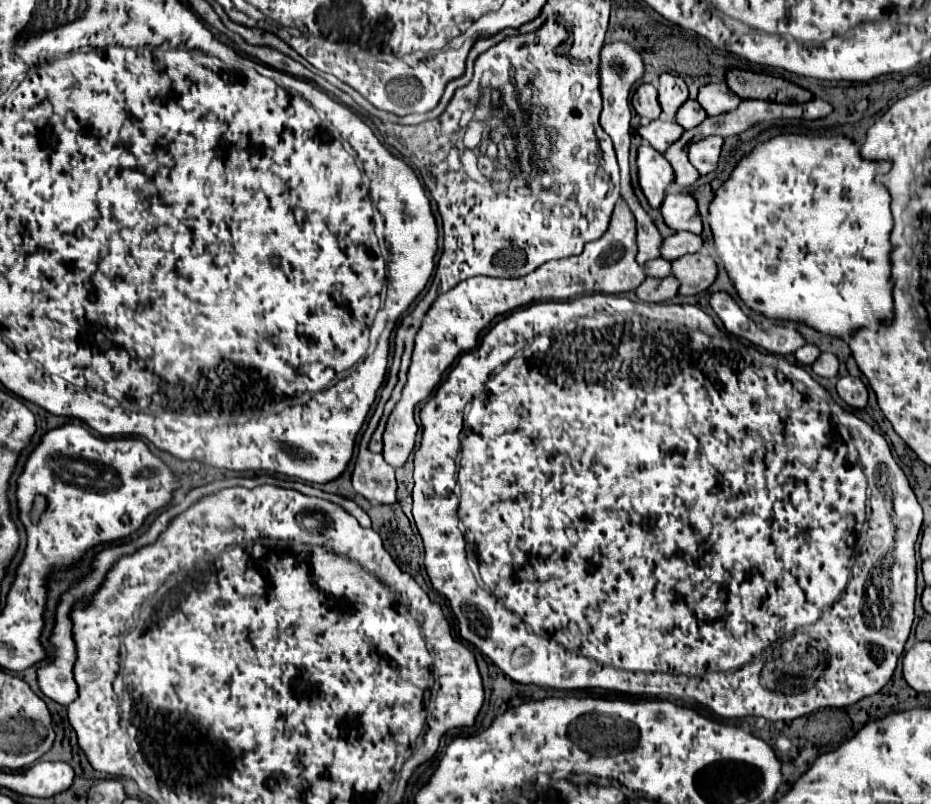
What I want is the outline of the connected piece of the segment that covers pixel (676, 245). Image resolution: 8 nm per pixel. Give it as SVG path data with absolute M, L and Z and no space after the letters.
M676 232L668 238L662 240L662 248L660 248L660 256L664 260L676 260L680 256L684 256L686 252L698 252L702 248L702 238L690 232Z

